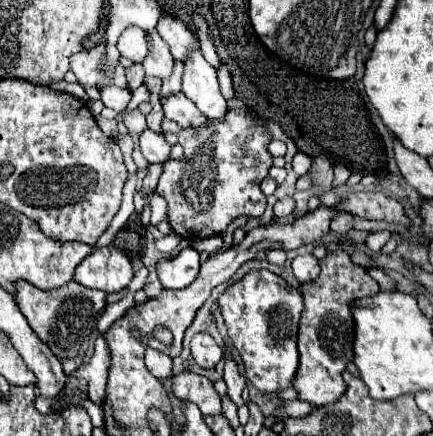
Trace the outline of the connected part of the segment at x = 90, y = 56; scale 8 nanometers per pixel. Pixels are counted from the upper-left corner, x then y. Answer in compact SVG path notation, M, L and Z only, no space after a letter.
M97 44L71 56L71 70L81 86L127 86L125 68L119 64L119 50L115 44Z

